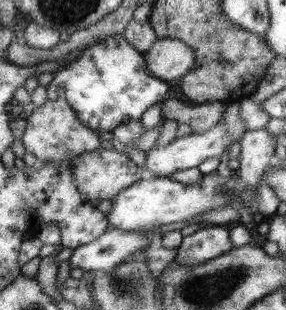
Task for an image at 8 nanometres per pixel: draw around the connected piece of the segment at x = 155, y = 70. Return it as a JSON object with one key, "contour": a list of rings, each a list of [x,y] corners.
{"contour":[[[160,38],[144,53],[150,74],[162,81],[181,79],[194,66],[194,50],[181,40]]]}

